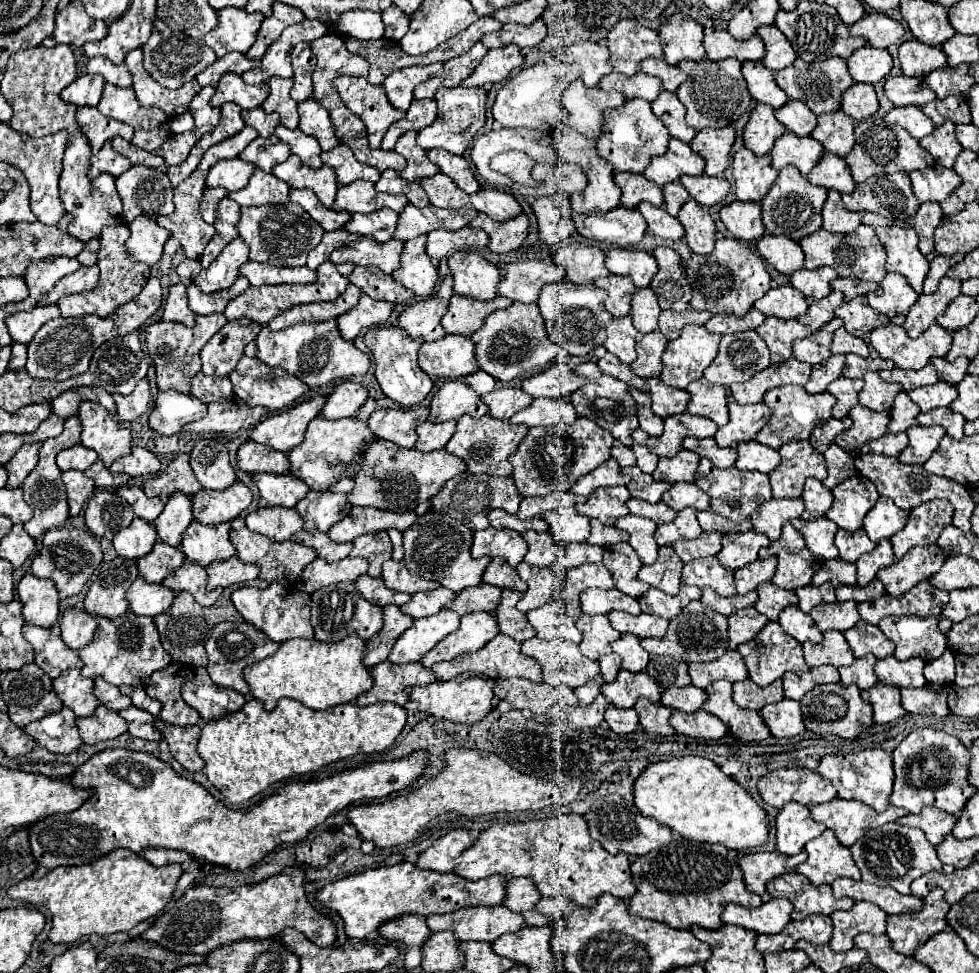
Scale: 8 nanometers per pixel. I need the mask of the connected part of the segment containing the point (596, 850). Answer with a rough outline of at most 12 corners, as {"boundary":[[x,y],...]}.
{"boundary":[[584,816],[496,822],[456,858],[466,880],[528,876],[592,908],[636,892]]}

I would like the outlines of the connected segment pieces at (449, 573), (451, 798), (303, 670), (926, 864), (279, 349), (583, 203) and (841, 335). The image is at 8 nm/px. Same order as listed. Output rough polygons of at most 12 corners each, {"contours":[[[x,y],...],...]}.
{"contours":[[[434,510],[404,530],[412,574],[462,592],[490,558],[472,532]],[[454,748],[436,778],[348,812],[390,848],[440,814],[560,804],[556,782],[488,750]],[[294,638],[246,666],[266,710],[294,698],[312,710],[374,686],[366,642]],[[896,822],[850,846],[862,882],[910,894],[926,872],[952,874],[922,830]],[[336,320],[262,328],[256,356],[310,388],[366,374]],[[564,122],[552,146],[562,162],[580,166],[588,186],[570,196],[582,214],[620,206],[614,166],[596,142]],[[838,328],[830,344],[832,354],[858,354],[868,358],[862,338]]]}

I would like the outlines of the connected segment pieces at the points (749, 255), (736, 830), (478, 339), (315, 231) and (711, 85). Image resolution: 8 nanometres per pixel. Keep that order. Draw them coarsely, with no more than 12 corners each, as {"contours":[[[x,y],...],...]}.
{"contours":[[[736,238],[692,254],[690,306],[746,314],[770,290],[762,258]],[[712,760],[648,764],[634,806],[686,840],[752,850],[766,812]],[[536,304],[496,310],[470,338],[480,370],[512,382],[560,352]],[[294,204],[242,208],[250,260],[302,266],[324,230]],[[736,58],[682,60],[694,130],[726,128],[752,96]]]}

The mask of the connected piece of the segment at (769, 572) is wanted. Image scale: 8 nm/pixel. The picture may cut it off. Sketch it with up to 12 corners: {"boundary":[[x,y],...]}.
{"boundary":[[776,556],[756,560],[736,572],[738,594],[772,580]]}

